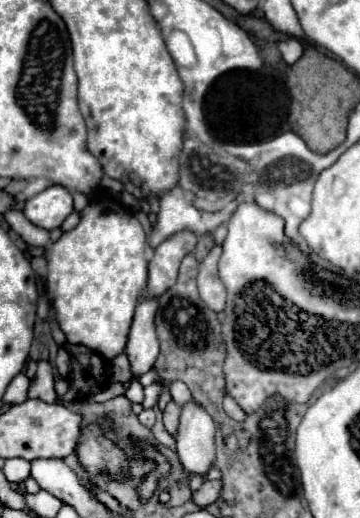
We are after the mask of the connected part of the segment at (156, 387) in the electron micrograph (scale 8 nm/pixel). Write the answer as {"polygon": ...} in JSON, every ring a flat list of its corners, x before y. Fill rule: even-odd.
{"polygon":[[153,383,153,385,145,387,145,401,143,401,143,407,145,407,145,409,153,407,153,405,157,403,159,395,161,395,161,385,159,385,159,383]]}

